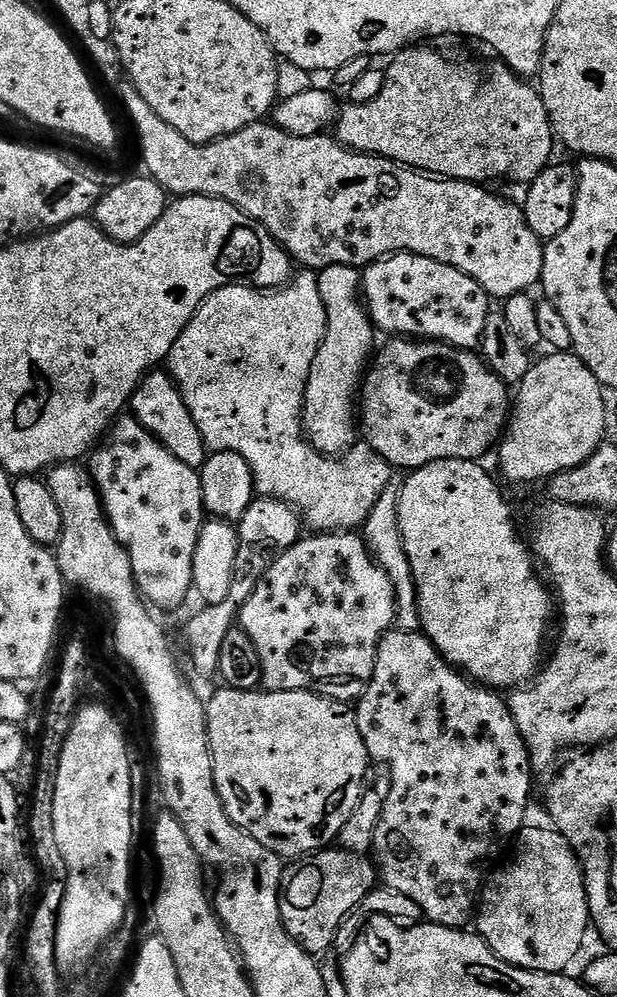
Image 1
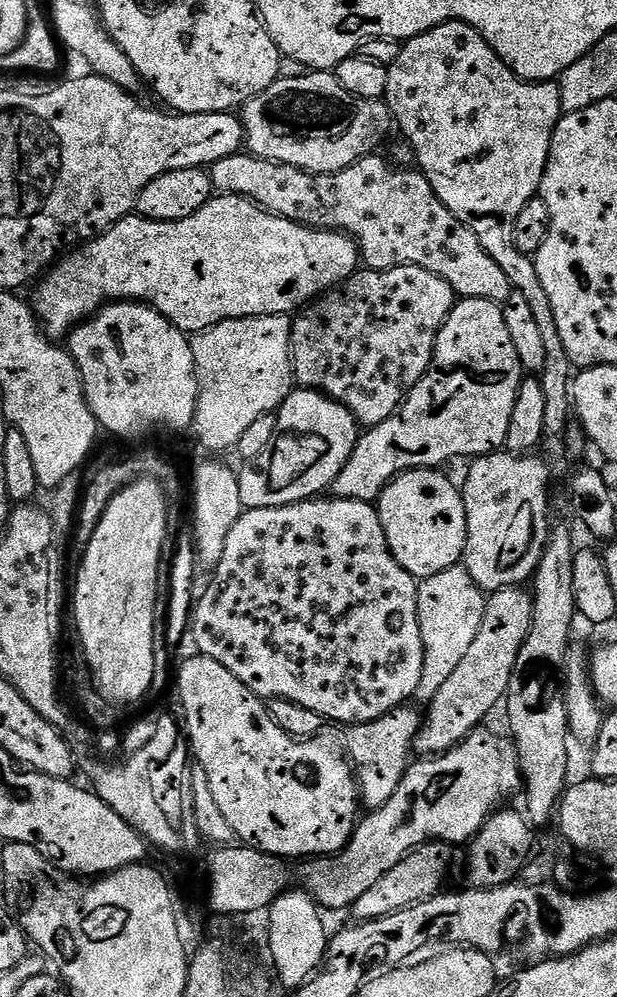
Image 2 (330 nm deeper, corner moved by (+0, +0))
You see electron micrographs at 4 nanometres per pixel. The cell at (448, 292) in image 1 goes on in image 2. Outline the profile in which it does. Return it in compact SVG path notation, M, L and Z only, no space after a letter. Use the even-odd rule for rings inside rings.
M403 264L400 268L381 272L357 270L342 286L325 291L292 320L295 383L344 404L352 411L357 425L365 429L386 422L386 418L393 416L412 393L412 387L428 373L436 336L457 299L456 291L445 280L425 268Z

